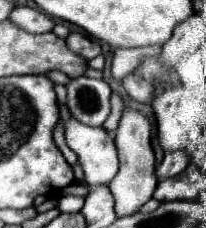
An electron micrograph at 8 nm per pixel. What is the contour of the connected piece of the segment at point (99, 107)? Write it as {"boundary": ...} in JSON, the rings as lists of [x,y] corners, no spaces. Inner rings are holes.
{"boundary":[[[78,76],[66,86],[66,104],[72,116],[86,126],[102,126],[110,114],[110,86],[98,78]]]}

